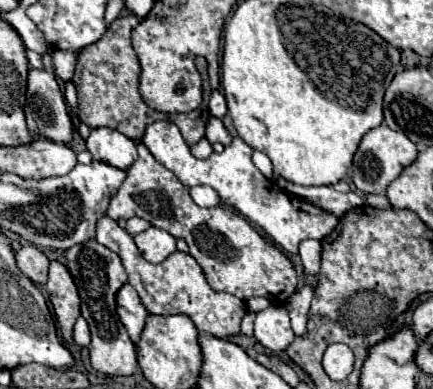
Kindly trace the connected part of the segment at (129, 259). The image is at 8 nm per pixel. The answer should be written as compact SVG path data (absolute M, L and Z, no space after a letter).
M102 217L96 229L96 241L114 251L128 273L128 283L138 291L142 305L152 315L188 315L200 333L214 337L232 337L240 333L240 321L246 315L246 303L230 293L210 289L200 265L188 253L172 253L164 263L152 265L142 259L134 239L112 219Z

